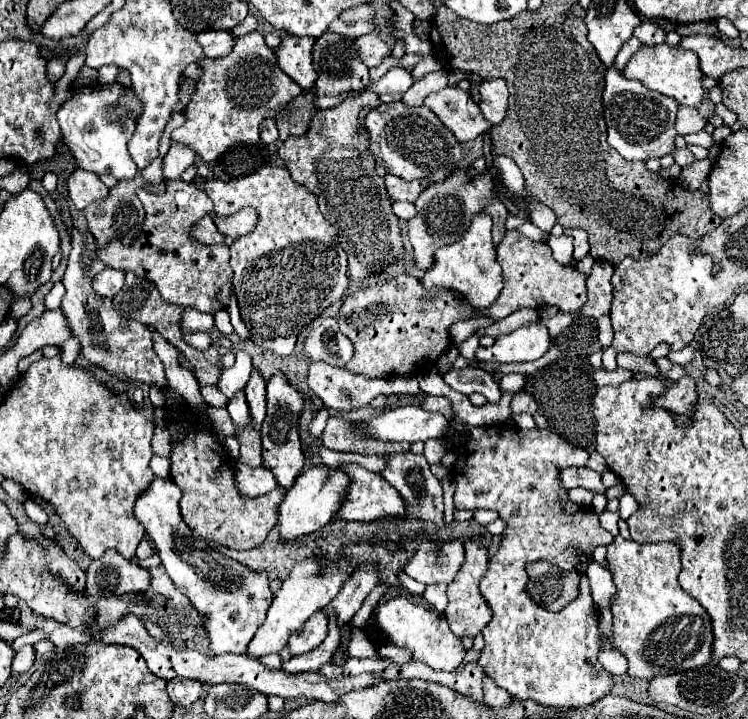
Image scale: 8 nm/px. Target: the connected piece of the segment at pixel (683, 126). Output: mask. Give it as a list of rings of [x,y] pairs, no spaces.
[[[679,106],[679,114],[677,114],[677,122],[675,122],[675,130],[677,134],[685,136],[691,132],[699,132],[705,128],[705,118],[695,110],[695,108],[687,108],[687,106]]]

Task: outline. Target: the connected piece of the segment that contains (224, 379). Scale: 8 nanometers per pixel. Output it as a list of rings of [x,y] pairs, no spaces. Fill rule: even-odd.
[[[237,350],[235,352],[237,356],[237,362],[235,366],[231,368],[225,368],[223,374],[221,374],[221,380],[219,380],[219,390],[231,400],[239,390],[243,390],[249,382],[249,376],[251,376],[251,358],[247,352],[243,350]]]

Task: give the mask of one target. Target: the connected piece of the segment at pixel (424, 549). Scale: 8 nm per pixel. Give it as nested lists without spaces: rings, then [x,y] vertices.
[[[423,540],[415,556],[405,564],[405,574],[423,584],[449,584],[465,562],[465,550],[459,540],[439,544]]]

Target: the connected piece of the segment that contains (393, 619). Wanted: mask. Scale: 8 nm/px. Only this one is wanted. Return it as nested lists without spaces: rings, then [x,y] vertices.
[[[391,598],[385,604],[375,608],[379,632],[385,634],[385,642],[393,642],[399,648],[407,648],[413,652],[413,660],[421,660],[423,664],[435,670],[455,670],[463,662],[465,648],[461,640],[449,630],[447,618],[435,610],[425,610],[423,606],[411,604],[407,598]]]

